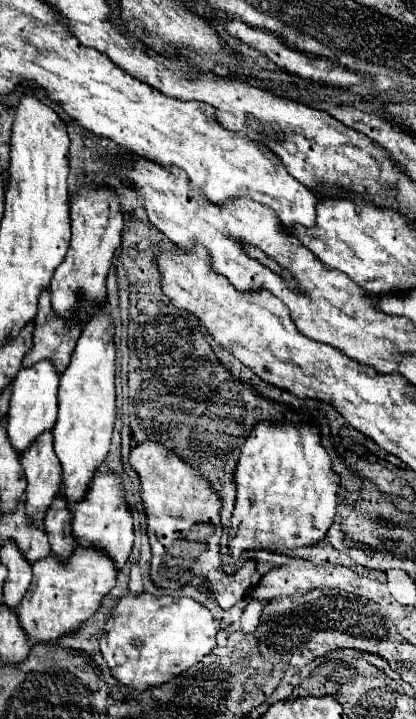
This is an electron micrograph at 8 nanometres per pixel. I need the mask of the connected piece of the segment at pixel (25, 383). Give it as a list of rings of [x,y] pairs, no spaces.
[[[37,362],[33,368],[21,368],[15,382],[13,382],[13,394],[11,394],[11,406],[7,414],[7,436],[17,450],[17,454],[23,454],[39,434],[45,430],[51,430],[57,420],[57,388],[59,388],[59,372],[53,370],[51,362]]]

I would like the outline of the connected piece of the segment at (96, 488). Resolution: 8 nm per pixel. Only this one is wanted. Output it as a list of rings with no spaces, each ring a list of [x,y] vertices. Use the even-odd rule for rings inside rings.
[[[107,468],[95,474],[89,492],[81,502],[75,504],[73,538],[83,548],[95,548],[107,554],[111,562],[115,562],[115,570],[121,570],[123,564],[129,560],[133,548],[133,514],[125,504],[121,480],[115,474],[111,474]]]

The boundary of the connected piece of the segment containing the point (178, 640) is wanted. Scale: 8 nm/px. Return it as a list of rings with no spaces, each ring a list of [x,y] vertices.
[[[125,594],[111,618],[107,620],[101,642],[101,656],[105,658],[115,680],[143,692],[153,686],[161,686],[193,668],[217,646],[217,626],[207,608],[197,604],[193,598],[181,598],[179,602],[165,604],[163,598],[151,594]]]

